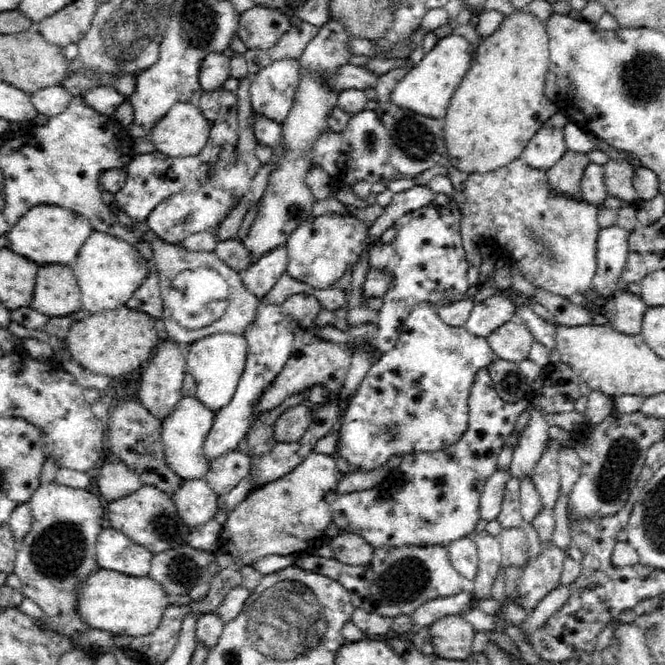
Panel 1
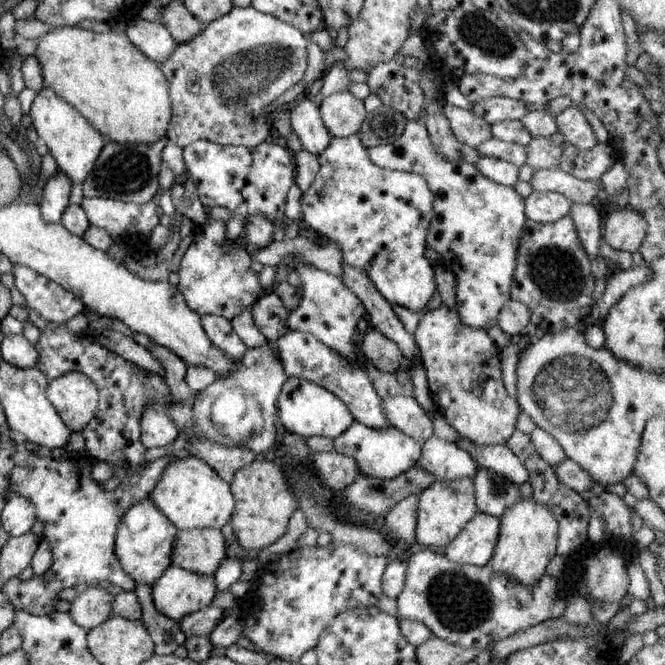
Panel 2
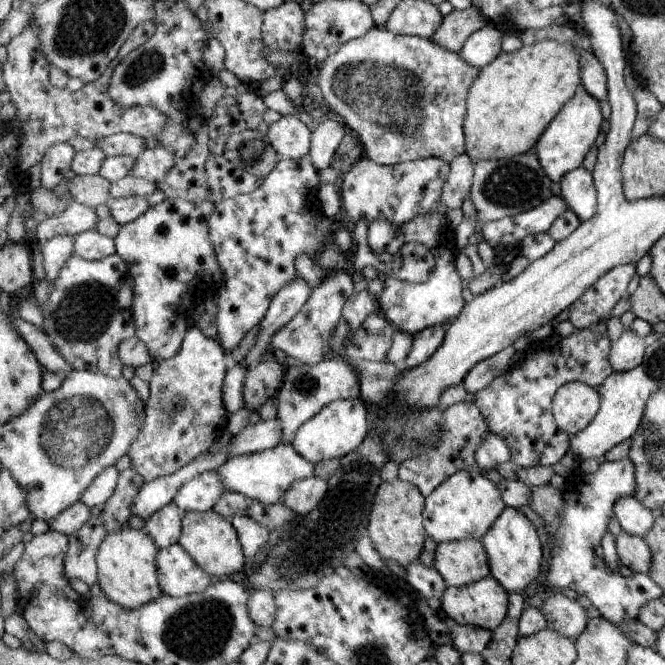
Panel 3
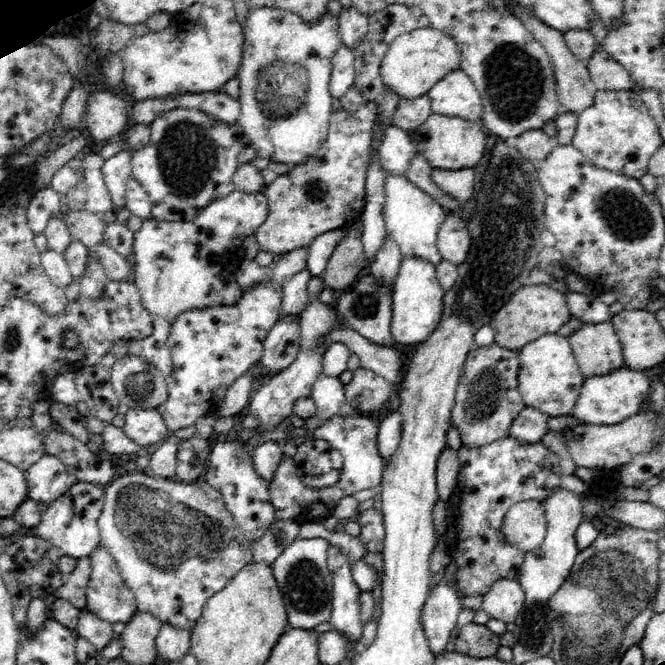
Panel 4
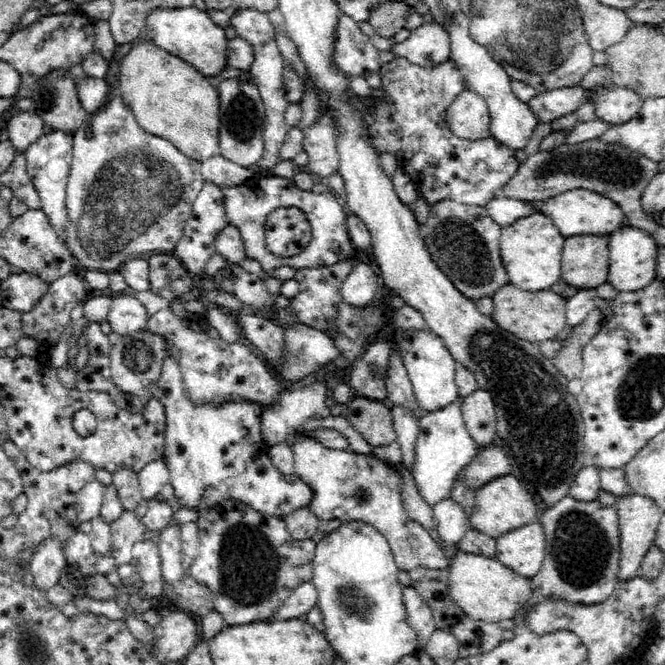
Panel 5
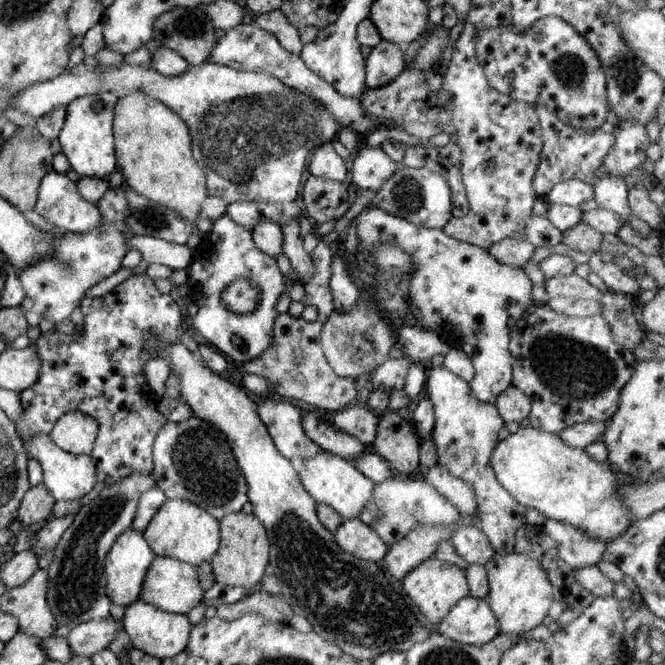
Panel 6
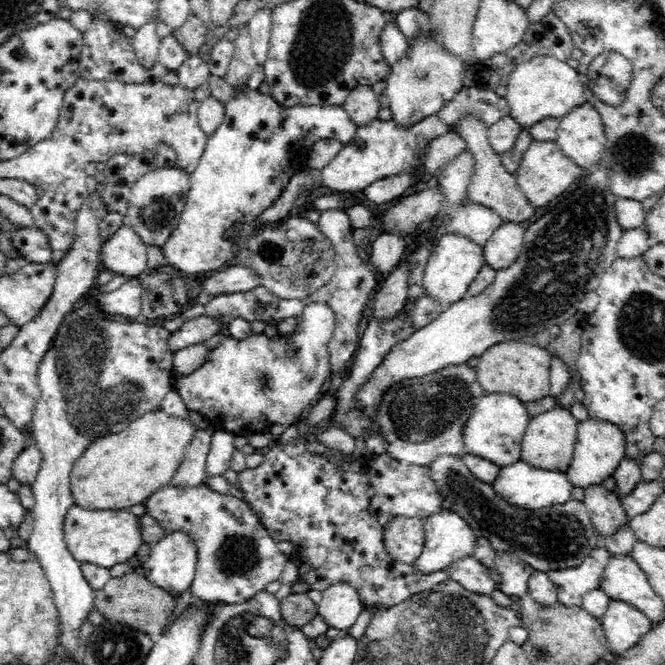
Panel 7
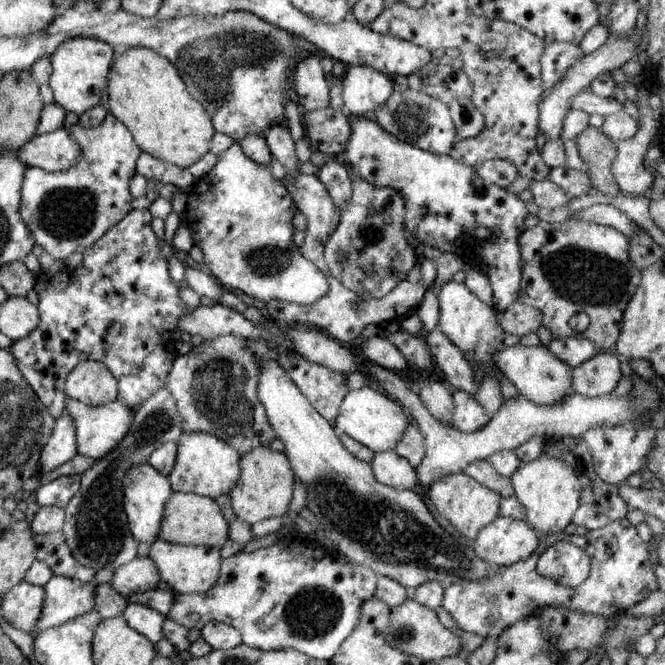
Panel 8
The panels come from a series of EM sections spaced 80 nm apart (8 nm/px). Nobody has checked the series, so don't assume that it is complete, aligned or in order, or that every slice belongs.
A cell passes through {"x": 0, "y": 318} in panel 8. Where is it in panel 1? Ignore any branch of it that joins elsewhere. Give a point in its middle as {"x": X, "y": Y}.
{"x": 214, "y": 70}

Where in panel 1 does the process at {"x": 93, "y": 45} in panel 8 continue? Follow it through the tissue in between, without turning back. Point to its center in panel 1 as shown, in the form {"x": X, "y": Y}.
{"x": 426, "y": 89}

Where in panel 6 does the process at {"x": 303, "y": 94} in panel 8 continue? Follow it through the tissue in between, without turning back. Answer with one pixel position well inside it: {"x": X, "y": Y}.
{"x": 325, "y": 164}

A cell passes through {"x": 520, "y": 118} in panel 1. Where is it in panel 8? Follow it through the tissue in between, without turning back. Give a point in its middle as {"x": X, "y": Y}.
{"x": 146, "y": 93}

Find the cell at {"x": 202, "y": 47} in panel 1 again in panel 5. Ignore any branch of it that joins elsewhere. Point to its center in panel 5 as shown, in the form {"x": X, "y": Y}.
{"x": 513, "y": 124}

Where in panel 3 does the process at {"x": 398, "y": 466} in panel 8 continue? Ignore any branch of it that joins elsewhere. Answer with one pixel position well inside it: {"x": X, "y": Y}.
{"x": 302, "y": 496}

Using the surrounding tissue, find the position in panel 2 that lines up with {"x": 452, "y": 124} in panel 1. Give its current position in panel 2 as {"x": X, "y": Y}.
{"x": 120, "y": 131}

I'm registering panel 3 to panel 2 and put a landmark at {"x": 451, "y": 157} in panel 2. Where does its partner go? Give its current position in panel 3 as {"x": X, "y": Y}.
{"x": 182, "y": 188}

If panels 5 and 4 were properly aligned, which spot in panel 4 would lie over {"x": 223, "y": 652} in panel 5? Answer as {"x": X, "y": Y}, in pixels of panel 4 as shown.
{"x": 140, "y": 80}

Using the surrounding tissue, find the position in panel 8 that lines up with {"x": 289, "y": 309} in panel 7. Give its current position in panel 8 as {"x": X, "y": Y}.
{"x": 316, "y": 256}

